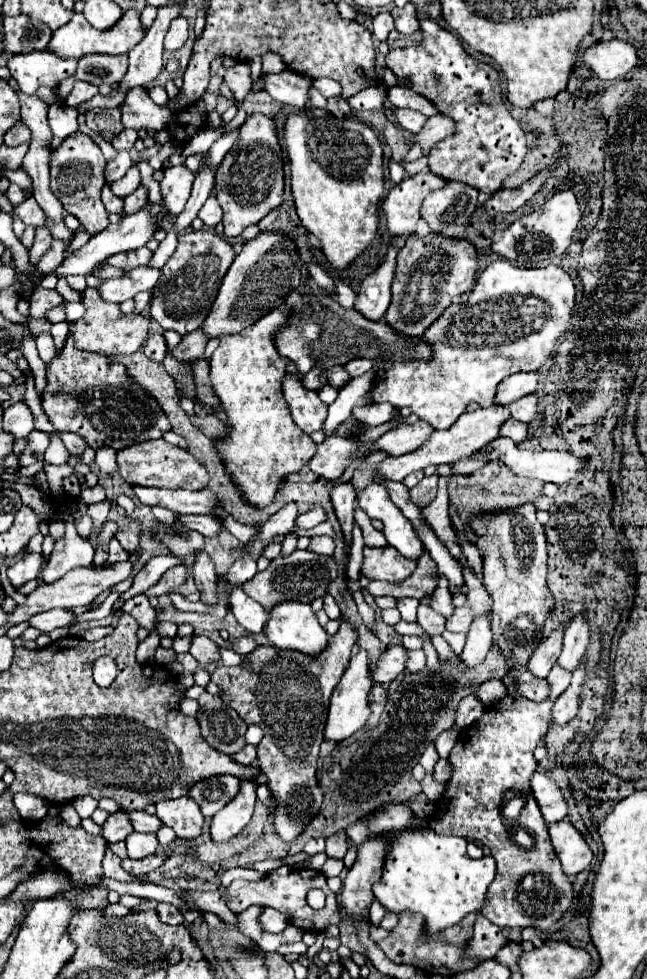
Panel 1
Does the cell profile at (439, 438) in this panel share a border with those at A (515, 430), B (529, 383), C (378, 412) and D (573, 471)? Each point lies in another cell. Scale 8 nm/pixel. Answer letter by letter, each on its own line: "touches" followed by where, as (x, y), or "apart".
A: touches (501, 426)
B: touches (501, 404)
C: apart
D: touches (489, 442)

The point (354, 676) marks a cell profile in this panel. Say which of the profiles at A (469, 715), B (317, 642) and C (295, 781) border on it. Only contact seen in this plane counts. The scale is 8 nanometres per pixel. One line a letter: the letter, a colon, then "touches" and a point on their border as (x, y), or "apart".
A: apart
B: apart
C: touches (331, 696)

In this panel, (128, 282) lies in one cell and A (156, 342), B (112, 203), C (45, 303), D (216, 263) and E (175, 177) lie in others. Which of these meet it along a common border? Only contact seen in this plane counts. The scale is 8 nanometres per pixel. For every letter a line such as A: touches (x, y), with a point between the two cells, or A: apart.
A: apart
B: apart
C: apart
D: touches (157, 280)
E: apart

